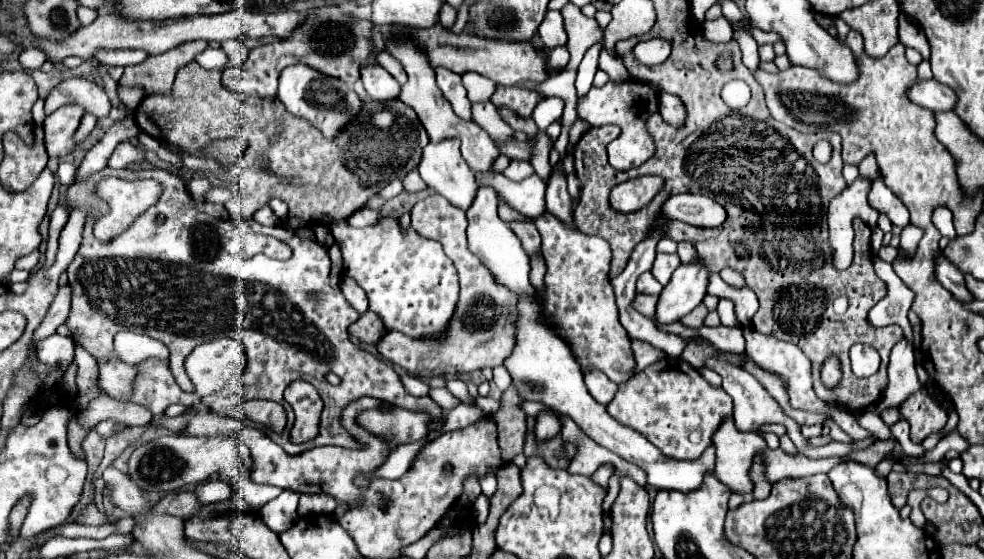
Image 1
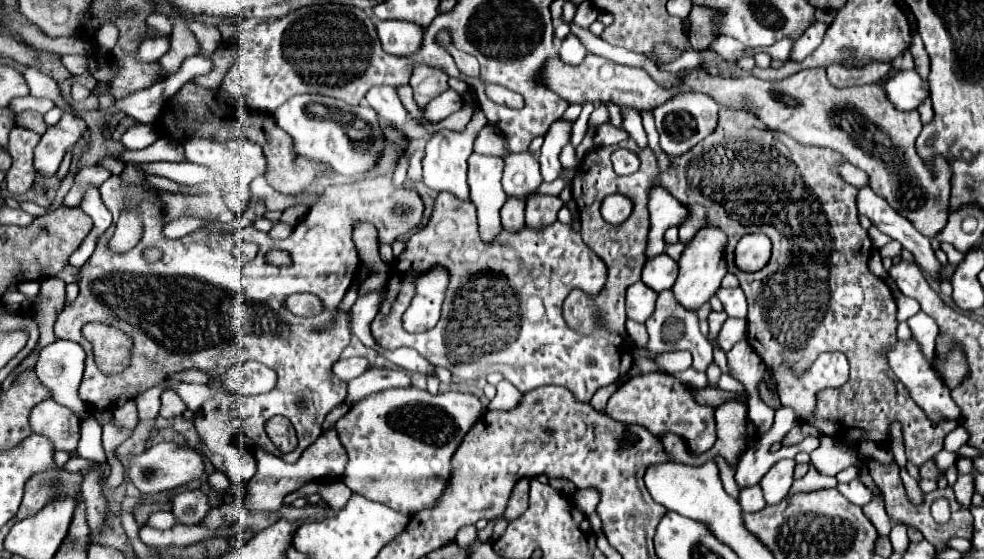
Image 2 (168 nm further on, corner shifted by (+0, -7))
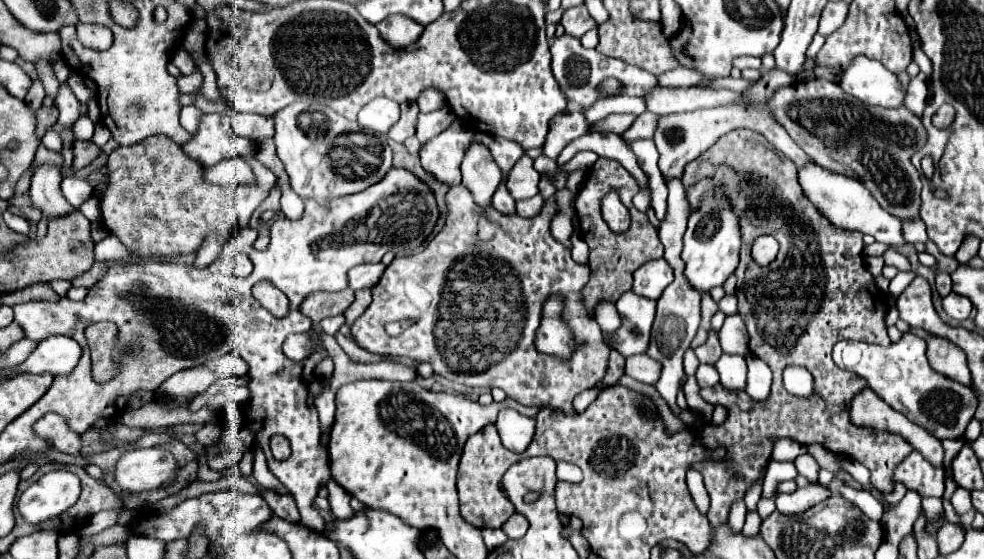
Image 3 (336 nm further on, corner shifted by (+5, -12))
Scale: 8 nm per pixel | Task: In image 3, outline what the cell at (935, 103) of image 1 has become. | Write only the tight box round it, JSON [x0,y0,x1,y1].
[839,56,905,108]

